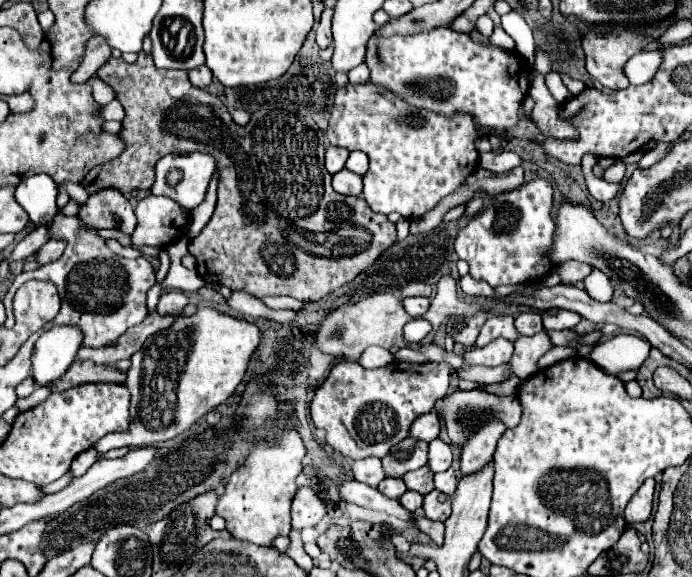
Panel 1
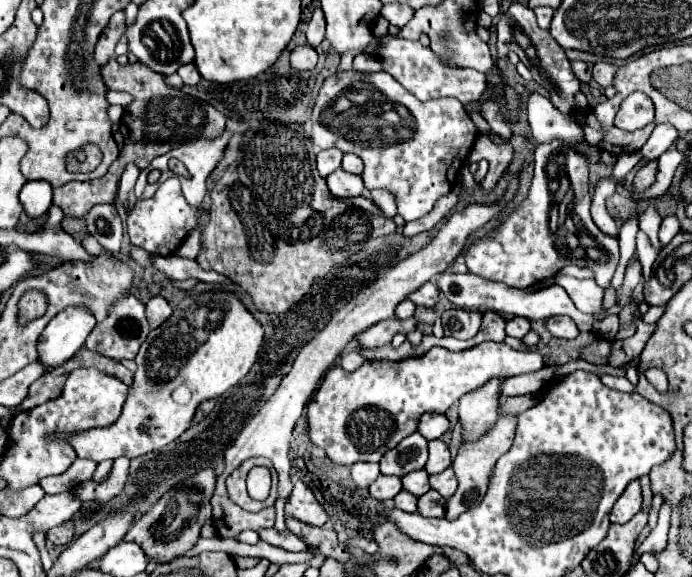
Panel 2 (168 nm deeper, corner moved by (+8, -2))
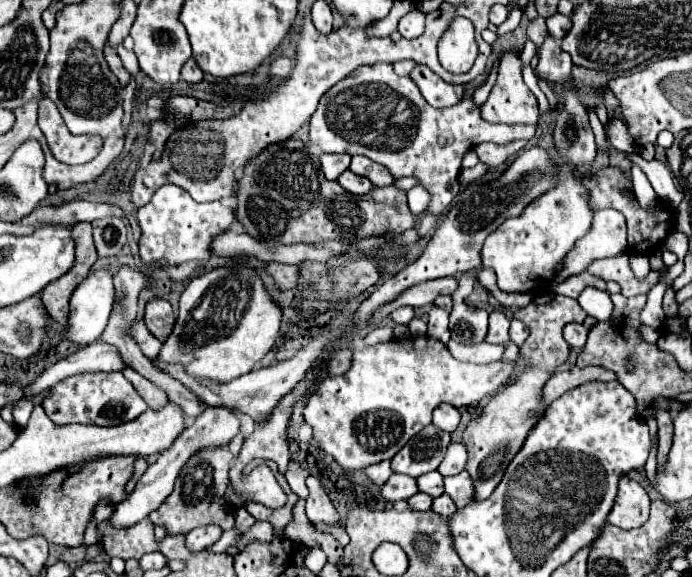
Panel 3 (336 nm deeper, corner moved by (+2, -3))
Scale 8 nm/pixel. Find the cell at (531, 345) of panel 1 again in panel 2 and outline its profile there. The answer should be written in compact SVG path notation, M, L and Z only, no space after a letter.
M502 378L490 380L484 384L484 388L478 388L476 392L470 392L468 396L460 398L460 422L464 424L462 440L476 440L484 434L486 428L490 428L496 422L496 410L500 406L498 388L502 384Z

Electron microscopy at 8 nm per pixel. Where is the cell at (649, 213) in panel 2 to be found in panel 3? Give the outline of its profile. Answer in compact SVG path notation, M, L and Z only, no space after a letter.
M632 167L632 183L634 183L634 195L638 199L638 203L644 207L644 209L652 209L654 205L658 205L660 197L656 195L656 191L652 189L648 177L644 175L644 171L640 167Z

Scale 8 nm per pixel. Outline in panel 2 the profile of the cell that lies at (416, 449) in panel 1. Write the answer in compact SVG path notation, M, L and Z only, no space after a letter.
M414 432L412 436L404 438L392 452L386 452L380 460L380 472L392 476L406 476L408 472L422 470L428 460L428 440Z

